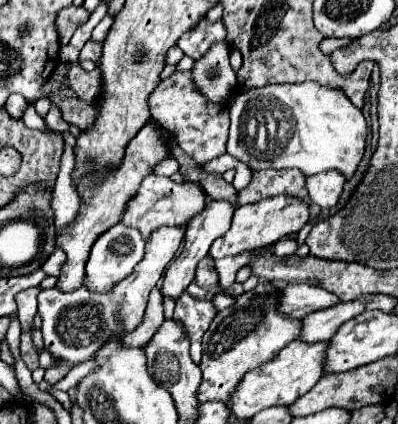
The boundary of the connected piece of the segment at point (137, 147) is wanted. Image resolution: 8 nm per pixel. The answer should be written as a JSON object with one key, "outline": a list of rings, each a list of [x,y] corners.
{"outline":[[[146,124],[126,146],[122,166],[116,172],[106,174],[102,178],[102,182],[92,182],[90,184],[88,176],[84,176],[80,180],[80,184],[78,184],[80,210],[78,210],[76,218],[56,234],[56,246],[66,252],[66,262],[64,262],[62,272],[58,276],[58,282],[56,282],[58,290],[72,292],[72,290],[78,290],[82,286],[84,264],[88,260],[88,252],[90,252],[92,244],[98,240],[100,234],[104,234],[108,228],[112,228],[120,222],[120,216],[124,212],[124,204],[126,204],[126,200],[130,200],[132,192],[136,192],[136,188],[140,186],[140,180],[144,180],[144,176],[152,174],[152,168],[162,158],[168,158],[166,136],[170,136],[170,132],[166,132],[164,128],[158,128],[156,124]]]}

